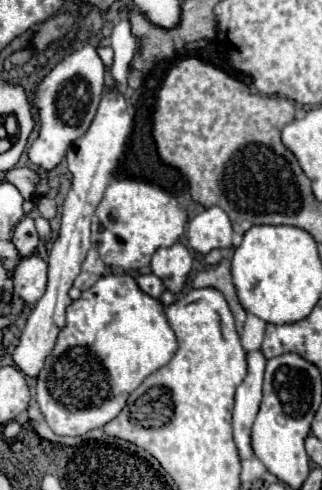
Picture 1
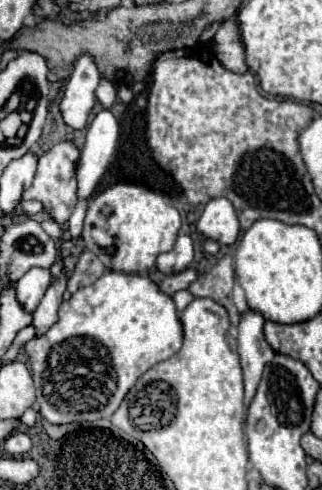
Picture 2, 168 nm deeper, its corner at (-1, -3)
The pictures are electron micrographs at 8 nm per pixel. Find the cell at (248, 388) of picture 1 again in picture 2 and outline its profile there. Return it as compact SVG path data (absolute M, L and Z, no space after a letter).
M247 309L245 313L241 313L237 353L241 357L243 379L245 379L245 405L249 405L249 401L255 395L265 363L269 363L275 355L275 351L269 347L269 343L263 337L263 323L265 319L259 311Z

